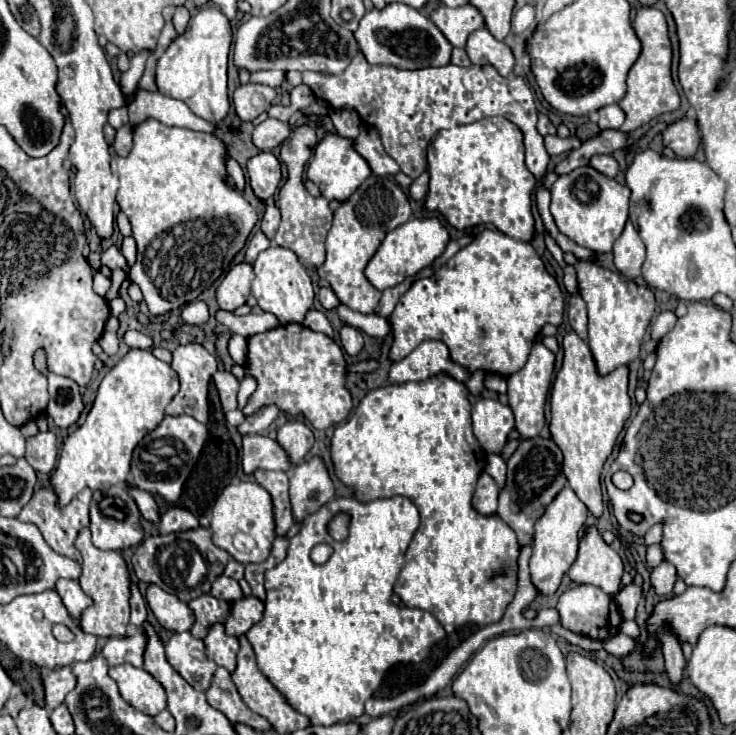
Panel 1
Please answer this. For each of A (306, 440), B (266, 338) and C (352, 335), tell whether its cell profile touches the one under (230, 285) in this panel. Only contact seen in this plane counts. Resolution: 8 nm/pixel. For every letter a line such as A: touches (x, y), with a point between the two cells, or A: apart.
A: apart
B: apart
C: apart

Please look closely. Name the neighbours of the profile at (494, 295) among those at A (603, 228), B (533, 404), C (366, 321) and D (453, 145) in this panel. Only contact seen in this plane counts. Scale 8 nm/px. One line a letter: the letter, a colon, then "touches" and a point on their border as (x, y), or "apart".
A: apart
B: touches (525, 362)
C: touches (390, 326)
D: touches (512, 237)

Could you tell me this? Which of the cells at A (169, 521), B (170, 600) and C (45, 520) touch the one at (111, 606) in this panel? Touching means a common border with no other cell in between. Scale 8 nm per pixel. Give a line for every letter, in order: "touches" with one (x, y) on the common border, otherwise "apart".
A: apart
B: apart
C: touches (76, 547)

